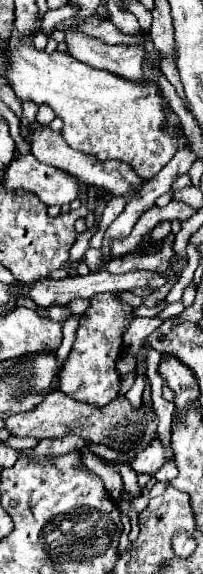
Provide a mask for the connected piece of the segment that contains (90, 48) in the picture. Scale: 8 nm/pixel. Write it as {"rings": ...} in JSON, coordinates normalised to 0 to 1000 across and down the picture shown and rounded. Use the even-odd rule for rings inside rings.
{"rings":[[[325,54],[335,92],[473,120],[631,134],[631,141],[729,141],[700,124],[709,85],[690,78],[522,78],[384,54]]]}

